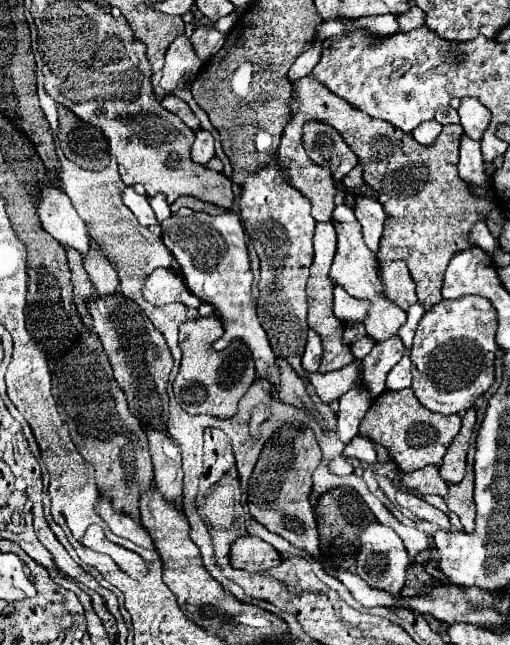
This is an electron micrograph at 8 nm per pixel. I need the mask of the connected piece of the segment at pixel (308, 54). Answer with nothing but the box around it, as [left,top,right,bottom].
[289,40,321,82]

